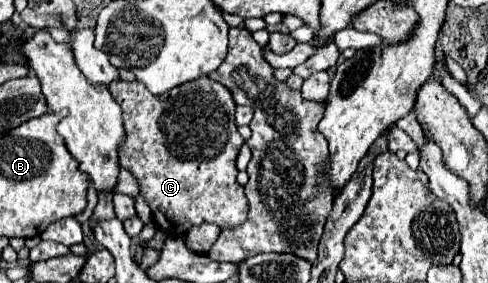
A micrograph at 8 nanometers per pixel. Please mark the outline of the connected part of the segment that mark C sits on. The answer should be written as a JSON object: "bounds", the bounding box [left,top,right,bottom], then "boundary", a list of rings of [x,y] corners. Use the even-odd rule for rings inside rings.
{"bounds":[108,76,246,236],"boundary":[[[202,76],[198,80],[172,88],[166,94],[154,96],[138,80],[114,80],[108,90],[122,106],[124,116],[126,142],[120,148],[120,166],[138,180],[140,196],[148,202],[152,210],[152,220],[160,230],[170,232],[172,236],[184,236],[190,228],[198,224],[210,222],[218,224],[220,228],[234,228],[246,222],[246,194],[244,186],[240,186],[236,180],[236,158],[244,144],[244,138],[234,124],[236,104],[232,100],[232,94],[222,84],[210,80],[208,76]]]}

